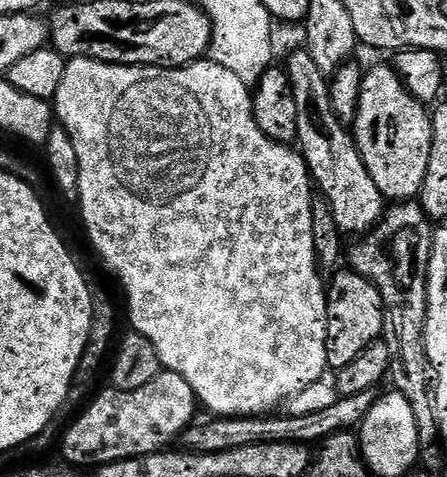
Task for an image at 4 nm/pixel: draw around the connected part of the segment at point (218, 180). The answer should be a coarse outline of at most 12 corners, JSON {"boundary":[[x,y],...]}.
{"boundary":[[71,59],[134,334],[215,417],[328,374],[313,180],[253,91]]}

